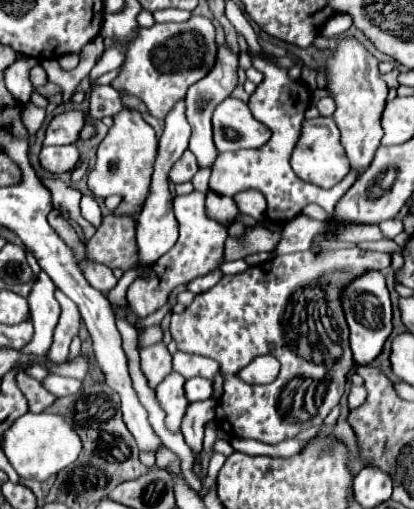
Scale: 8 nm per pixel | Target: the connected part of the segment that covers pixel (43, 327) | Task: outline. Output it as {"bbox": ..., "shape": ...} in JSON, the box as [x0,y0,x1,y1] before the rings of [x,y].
{"bbox":[21,273,61,355],"shape":[[[39,273],[37,283],[33,285],[27,301],[29,301],[29,311],[33,317],[33,339],[21,349],[22,353],[43,355],[47,353],[51,341],[53,341],[53,331],[61,315],[61,307],[57,299],[53,297],[55,285],[49,281],[47,273]]]}

